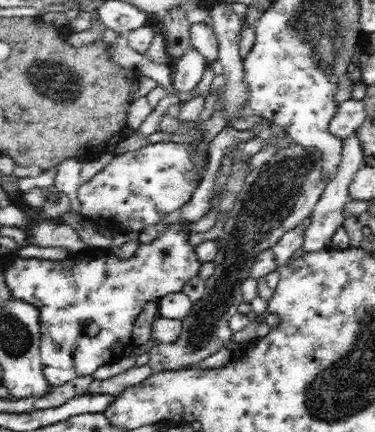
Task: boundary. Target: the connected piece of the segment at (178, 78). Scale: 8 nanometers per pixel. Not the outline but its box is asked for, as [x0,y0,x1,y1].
[170,48,210,92]

